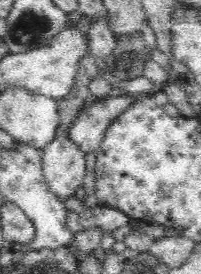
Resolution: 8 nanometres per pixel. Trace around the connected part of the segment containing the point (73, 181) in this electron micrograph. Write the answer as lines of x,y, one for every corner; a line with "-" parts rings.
62,130
41,150
41,168
50,190
63,201
82,185
86,170
86,152
71,138
70,130

